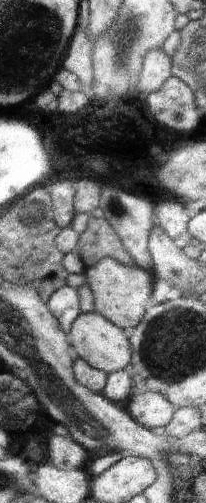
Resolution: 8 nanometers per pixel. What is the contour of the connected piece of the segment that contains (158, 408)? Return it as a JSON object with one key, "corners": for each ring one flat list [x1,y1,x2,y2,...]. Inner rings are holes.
{"corners":[[135,392,125,405,129,415,140,426,163,431,172,420,175,406,157,392]]}

